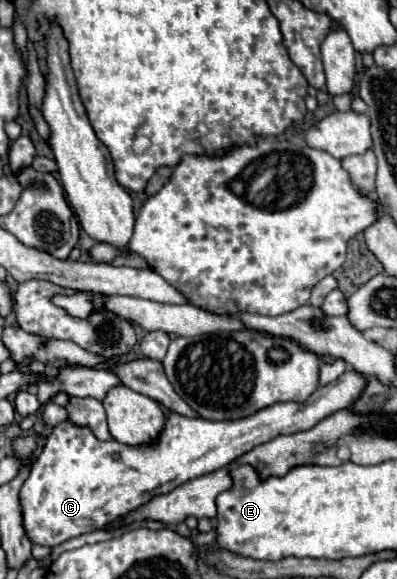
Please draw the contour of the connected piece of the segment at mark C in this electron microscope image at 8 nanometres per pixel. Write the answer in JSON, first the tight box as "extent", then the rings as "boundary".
{"extent":[20,369,368,545],"boundary":[[[346,369],[336,381],[328,385],[320,385],[306,401],[296,403],[296,401],[286,401],[286,403],[274,403],[270,407],[264,407],[248,417],[236,419],[236,421],[208,421],[208,419],[190,419],[184,415],[172,413],[170,419],[164,425],[164,431],[152,445],[142,445],[142,447],[128,447],[118,441],[100,441],[94,437],[94,433],[88,427],[76,427],[70,421],[64,421],[52,429],[48,435],[48,441],[42,449],[42,455],[38,461],[32,465],[30,477],[24,481],[22,491],[20,491],[20,503],[22,503],[22,515],[24,515],[24,529],[32,543],[36,545],[60,545],[72,537],[78,537],[82,533],[90,533],[96,529],[106,527],[110,521],[134,511],[142,503],[146,503],[154,495],[162,495],[172,491],[174,487],[202,477],[210,471],[216,471],[246,451],[254,449],[256,445],[262,445],[276,435],[290,435],[298,431],[312,429],[320,419],[326,419],[328,415],[348,409],[356,403],[356,399],[364,393],[368,379],[358,373],[356,369]]]}

